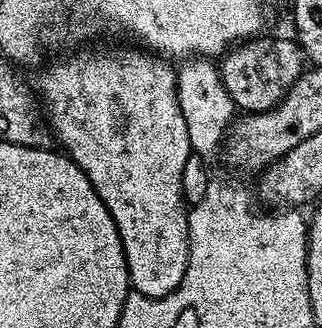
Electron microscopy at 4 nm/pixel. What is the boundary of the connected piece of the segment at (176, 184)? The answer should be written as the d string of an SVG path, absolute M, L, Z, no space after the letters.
M135 48L50 66L40 77L38 97L51 136L53 133L60 140L59 148L90 179L118 227L131 288L147 297L165 297L180 286L188 266L188 209L182 191L182 169L193 151L178 103L177 70L171 69L163 56Z

